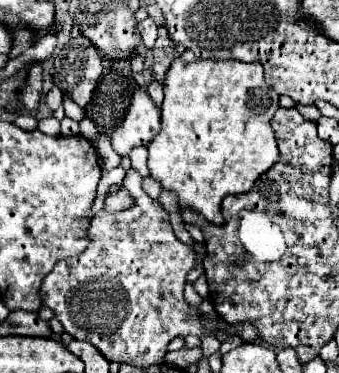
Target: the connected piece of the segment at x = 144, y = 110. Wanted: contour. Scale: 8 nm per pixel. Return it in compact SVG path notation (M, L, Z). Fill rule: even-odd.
M137 87L121 129L117 129L111 135L111 145L115 153L127 157L133 147L149 145L159 131L161 131L159 109L153 105L147 91Z

